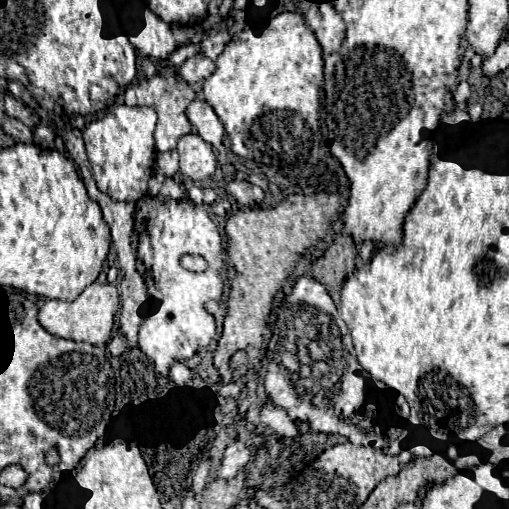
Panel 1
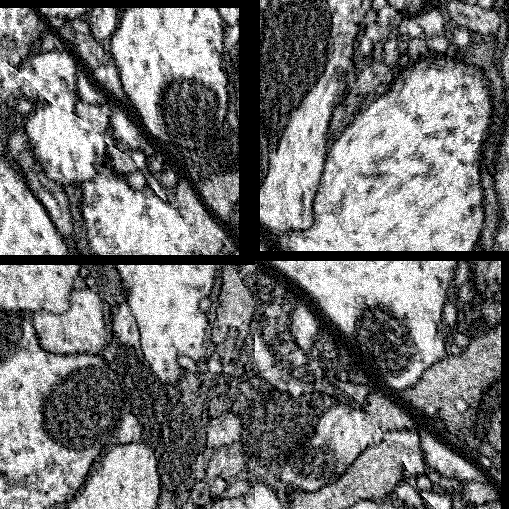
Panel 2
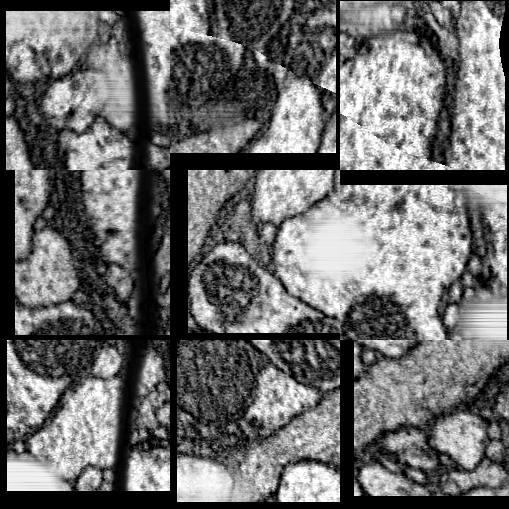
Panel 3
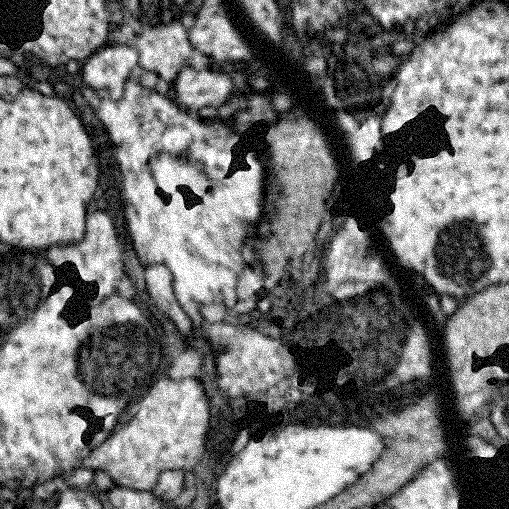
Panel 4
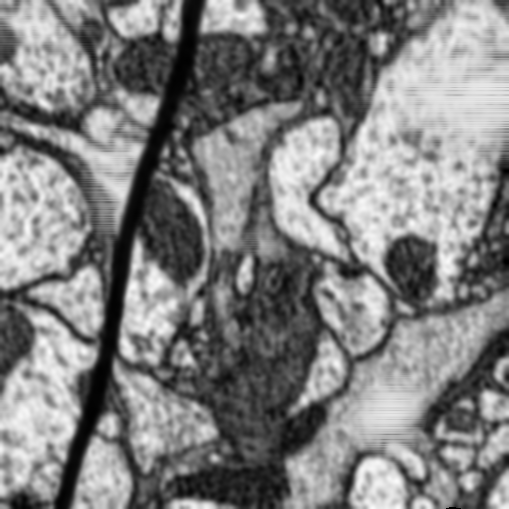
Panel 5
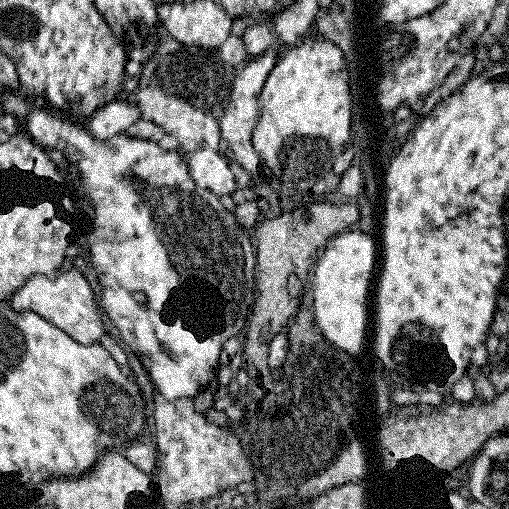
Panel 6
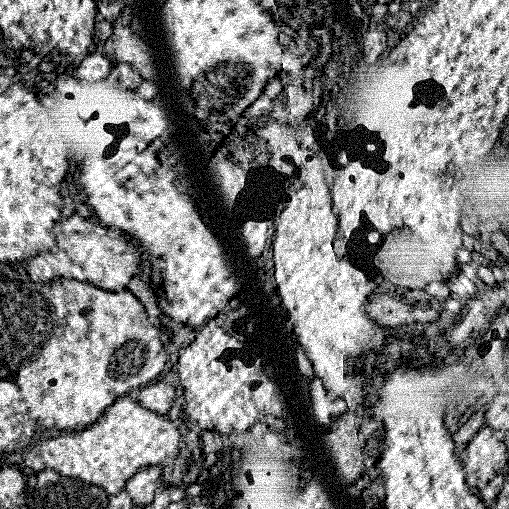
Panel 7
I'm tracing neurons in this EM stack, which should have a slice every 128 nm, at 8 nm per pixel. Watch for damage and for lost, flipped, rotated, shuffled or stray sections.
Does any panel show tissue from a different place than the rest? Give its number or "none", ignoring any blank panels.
none

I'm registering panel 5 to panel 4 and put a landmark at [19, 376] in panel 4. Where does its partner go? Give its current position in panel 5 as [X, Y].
[15, 404]

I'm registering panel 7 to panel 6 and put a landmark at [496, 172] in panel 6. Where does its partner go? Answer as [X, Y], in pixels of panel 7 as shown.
[503, 60]

